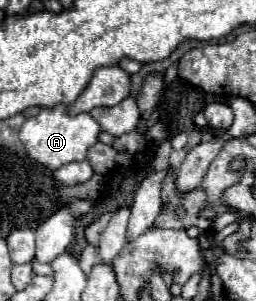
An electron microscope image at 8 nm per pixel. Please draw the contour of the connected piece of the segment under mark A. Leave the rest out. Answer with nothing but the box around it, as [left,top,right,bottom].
[19,103,101,171]

